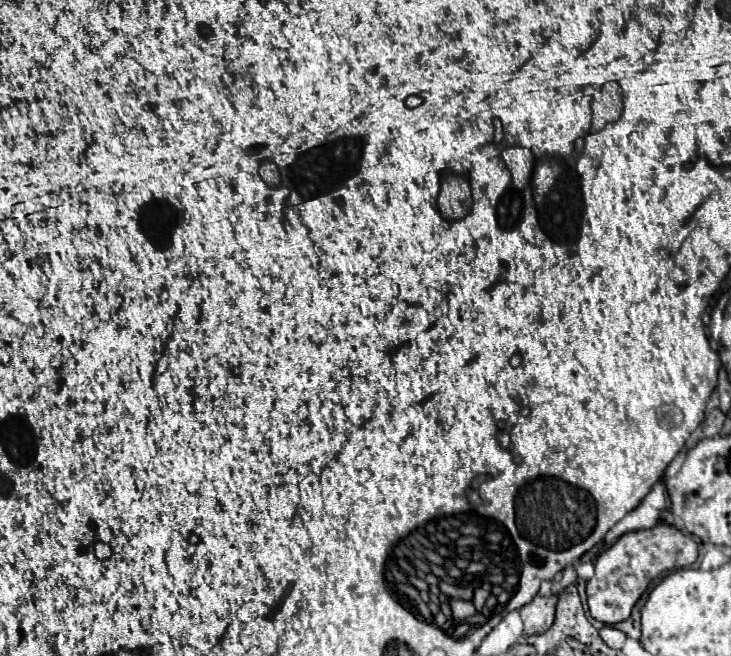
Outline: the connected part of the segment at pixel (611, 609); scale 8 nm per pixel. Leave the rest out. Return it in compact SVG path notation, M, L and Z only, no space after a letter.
M658 524L650 530L624 534L612 548L604 550L594 562L596 572L586 584L590 614L604 624L618 624L626 620L634 604L646 592L646 588L654 578L658 578L664 572L686 568L694 564L696 558L698 558L698 546L692 540L692 536L682 534L672 526Z

